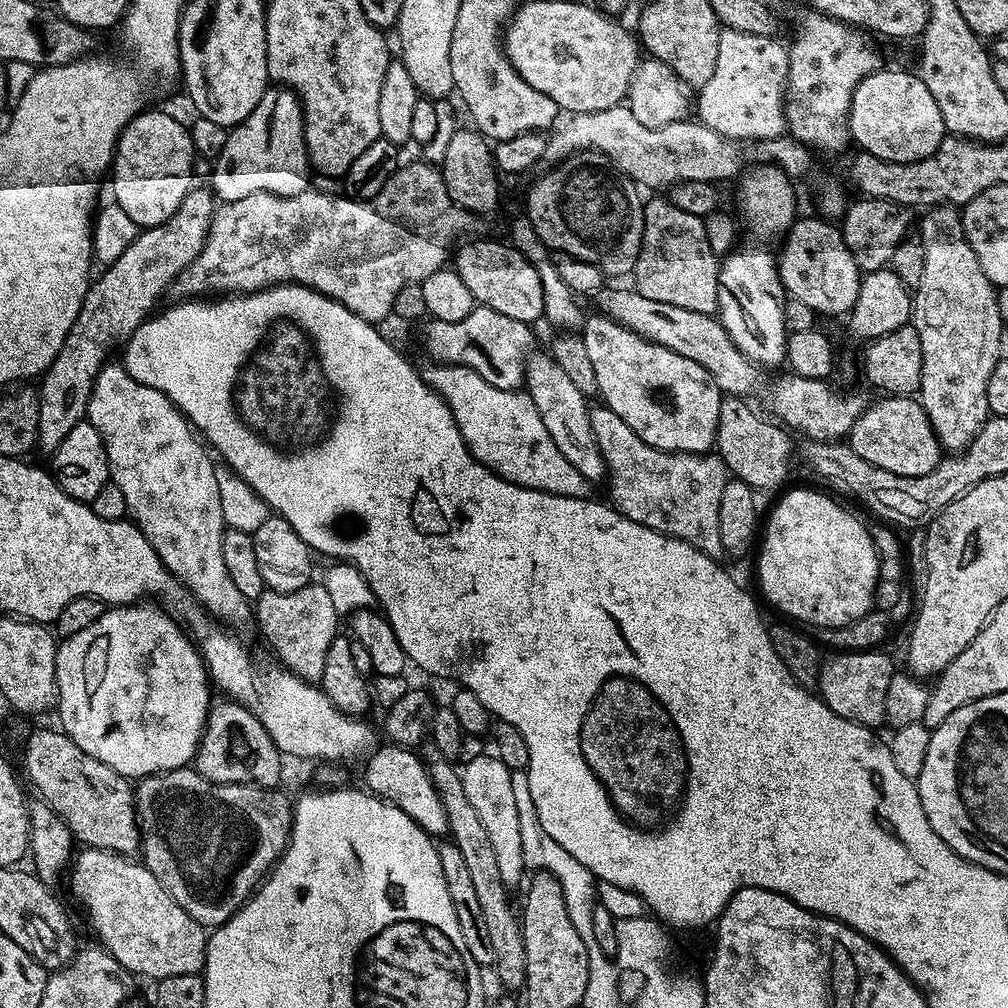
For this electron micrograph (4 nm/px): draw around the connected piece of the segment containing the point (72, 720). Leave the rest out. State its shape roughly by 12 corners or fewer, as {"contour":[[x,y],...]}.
{"contour":[[156,602],[63,637],[63,731],[129,778],[193,763],[210,677]]}

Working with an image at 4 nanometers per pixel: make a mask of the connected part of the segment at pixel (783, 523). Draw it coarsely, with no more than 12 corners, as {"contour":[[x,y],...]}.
{"contour":[[785,491],[759,545],[760,588],[801,625],[873,611],[869,525]]}

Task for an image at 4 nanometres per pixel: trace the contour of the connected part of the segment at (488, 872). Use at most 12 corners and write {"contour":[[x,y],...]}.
{"contour":[[438,746],[422,759],[462,850],[494,946],[496,976],[523,989],[521,917],[461,769]]}

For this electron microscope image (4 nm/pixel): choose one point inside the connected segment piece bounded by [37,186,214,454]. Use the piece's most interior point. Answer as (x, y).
(121, 299)

